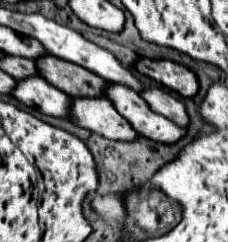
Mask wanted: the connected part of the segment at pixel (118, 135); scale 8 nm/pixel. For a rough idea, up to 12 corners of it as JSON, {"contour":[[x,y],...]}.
{"contour":[[73,99],[73,123],[111,141],[139,133],[105,99]]}

